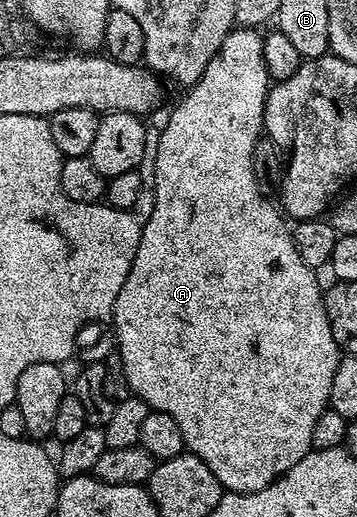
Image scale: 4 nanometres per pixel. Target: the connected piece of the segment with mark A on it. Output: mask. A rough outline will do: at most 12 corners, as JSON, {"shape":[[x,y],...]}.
{"shape":[[263,35],[162,124],[130,394],[227,491],[313,450],[341,358],[253,169]]}

